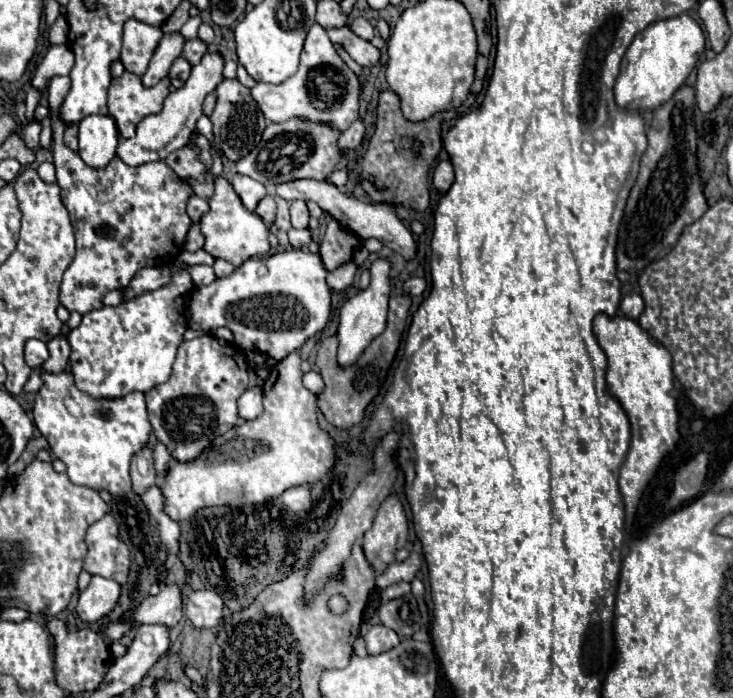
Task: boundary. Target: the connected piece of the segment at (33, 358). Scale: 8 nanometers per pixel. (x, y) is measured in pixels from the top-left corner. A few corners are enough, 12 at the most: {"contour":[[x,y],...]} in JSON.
{"contour":[[41,340],[25,344],[25,362],[39,368],[49,358]]}

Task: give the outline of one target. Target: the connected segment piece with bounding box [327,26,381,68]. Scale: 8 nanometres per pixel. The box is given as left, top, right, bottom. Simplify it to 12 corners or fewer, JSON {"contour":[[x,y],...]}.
{"contour":[[349,26],[329,34],[363,68],[379,62],[379,50]]}

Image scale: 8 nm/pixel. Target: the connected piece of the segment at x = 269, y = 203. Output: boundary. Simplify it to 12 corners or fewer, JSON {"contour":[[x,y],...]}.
{"contour":[[271,196],[257,204],[259,214],[265,224],[275,220],[275,200]]}

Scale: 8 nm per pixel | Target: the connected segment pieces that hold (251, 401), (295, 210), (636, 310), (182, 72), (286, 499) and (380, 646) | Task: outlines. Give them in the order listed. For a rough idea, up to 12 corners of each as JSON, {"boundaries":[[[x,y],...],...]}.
{"boundaries":[[[247,388],[239,396],[239,416],[255,420],[261,412],[261,388]],[[301,200],[291,202],[293,228],[307,228],[309,210]],[[635,292],[621,298],[621,314],[637,320],[643,298]],[[179,56],[169,70],[169,78],[187,80],[191,64]],[[295,486],[281,494],[281,500],[293,512],[311,508],[307,486]],[[377,624],[365,634],[369,654],[395,648],[399,636]]]}

